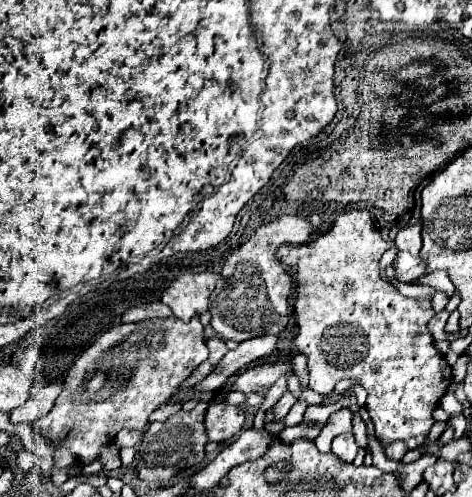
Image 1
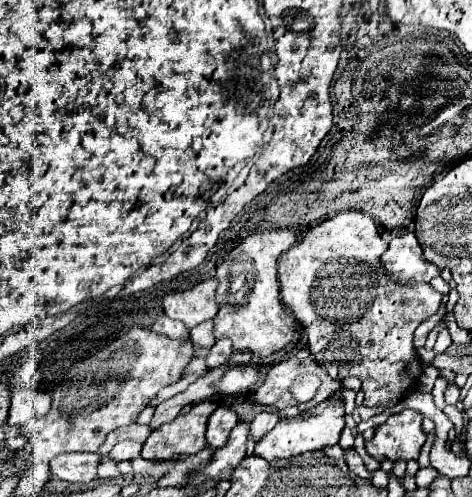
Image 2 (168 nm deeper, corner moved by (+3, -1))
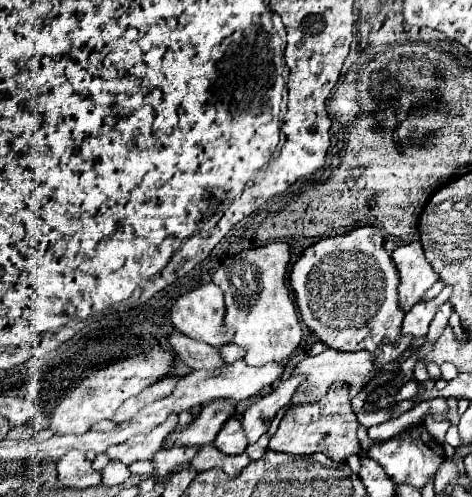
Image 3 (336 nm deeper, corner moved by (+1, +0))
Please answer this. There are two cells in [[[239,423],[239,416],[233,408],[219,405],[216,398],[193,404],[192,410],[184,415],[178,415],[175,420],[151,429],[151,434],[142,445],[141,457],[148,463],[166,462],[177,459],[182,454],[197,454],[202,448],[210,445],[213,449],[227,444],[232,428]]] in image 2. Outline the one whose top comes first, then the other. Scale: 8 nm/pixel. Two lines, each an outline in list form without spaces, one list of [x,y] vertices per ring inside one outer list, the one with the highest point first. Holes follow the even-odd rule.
[[[216,398],[193,404],[192,410],[188,413],[178,415],[175,420],[151,429],[151,434],[148,435],[148,439],[142,445],[141,457],[146,459],[148,463],[157,463],[168,460],[175,461],[182,454],[192,455],[200,452],[202,448],[207,446],[205,438],[207,422],[212,412],[216,411],[217,406],[219,406],[219,400]]]
[[[219,405],[215,412],[208,418],[205,438],[207,445],[213,449],[223,447],[227,444],[228,436],[232,428],[239,423],[239,416],[233,408]]]

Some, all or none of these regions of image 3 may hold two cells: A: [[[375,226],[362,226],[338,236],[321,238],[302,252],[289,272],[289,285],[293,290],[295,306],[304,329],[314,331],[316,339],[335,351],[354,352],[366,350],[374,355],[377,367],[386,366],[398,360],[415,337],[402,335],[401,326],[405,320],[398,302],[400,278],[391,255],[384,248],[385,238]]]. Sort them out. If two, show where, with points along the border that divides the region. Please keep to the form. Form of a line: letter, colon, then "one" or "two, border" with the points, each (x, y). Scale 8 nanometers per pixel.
A: one

